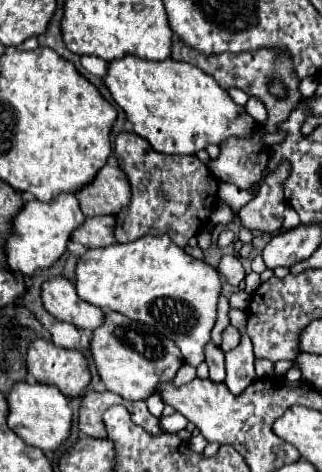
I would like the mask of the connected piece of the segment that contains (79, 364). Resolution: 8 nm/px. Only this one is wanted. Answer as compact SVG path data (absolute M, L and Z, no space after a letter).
M43 338L29 344L27 370L41 384L57 384L67 398L79 396L91 380L87 358L79 350L59 348Z

